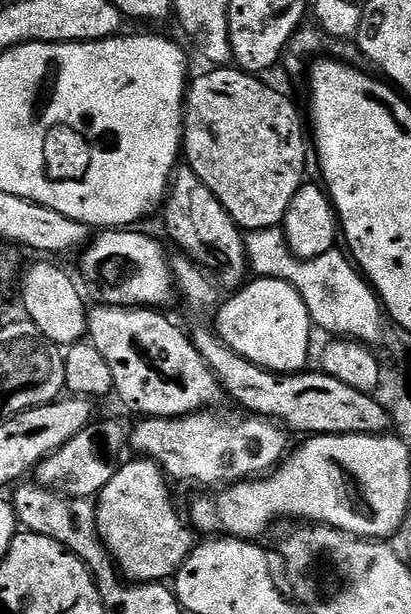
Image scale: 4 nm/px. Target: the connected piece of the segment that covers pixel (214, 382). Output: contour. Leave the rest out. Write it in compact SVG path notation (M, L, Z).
M99 304L99 307L92 309L87 315L87 332L90 342L95 345L97 352L101 352L101 356L105 356L105 360L109 364L109 369L113 372L113 384L115 385L114 393L119 394L119 398L131 410L136 410L139 416L146 416L149 418L182 418L185 414L200 413L215 397L220 397L221 387L218 380L215 378L215 373L207 367L205 360L197 352L194 341L186 334L179 326L174 326L169 319L155 308L132 308L129 306L109 306L106 304Z

